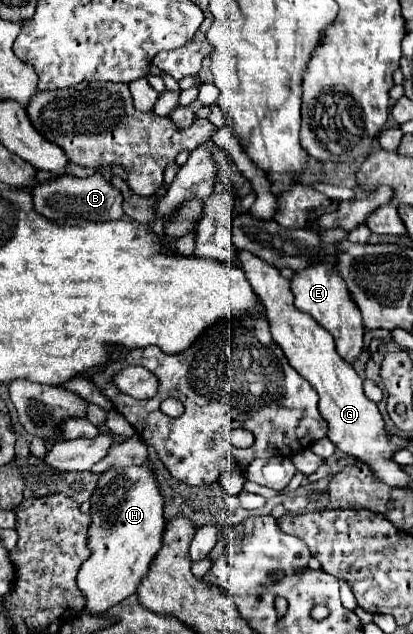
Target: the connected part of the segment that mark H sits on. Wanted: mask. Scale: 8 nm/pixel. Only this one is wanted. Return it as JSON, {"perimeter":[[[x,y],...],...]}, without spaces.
{"perimeter":[[[152,463],[124,469],[110,469],[102,473],[98,487],[90,499],[90,537],[88,547],[92,549],[90,559],[78,571],[78,589],[86,603],[84,611],[102,615],[128,595],[136,593],[140,579],[148,573],[148,567],[162,545],[164,533],[164,497],[160,495]]]}

